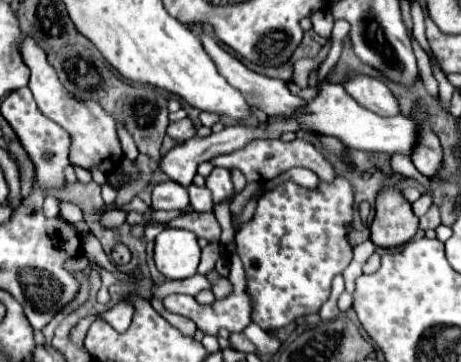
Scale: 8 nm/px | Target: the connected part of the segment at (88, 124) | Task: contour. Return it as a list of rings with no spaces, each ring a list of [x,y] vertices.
[[[22,36],[18,48],[20,48],[20,56],[22,56],[24,64],[30,68],[28,88],[32,90],[38,108],[42,110],[44,116],[54,120],[58,126],[62,126],[70,134],[70,140],[72,140],[72,144],[70,144],[70,162],[74,166],[94,170],[98,162],[112,156],[114,164],[118,164],[120,158],[122,158],[122,148],[120,148],[120,140],[118,140],[118,134],[116,134],[114,118],[110,118],[110,114],[106,114],[102,110],[102,106],[98,106],[98,104],[94,104],[90,100],[76,100],[62,86],[62,82],[58,80],[56,70],[48,64],[46,52],[32,38]]]

